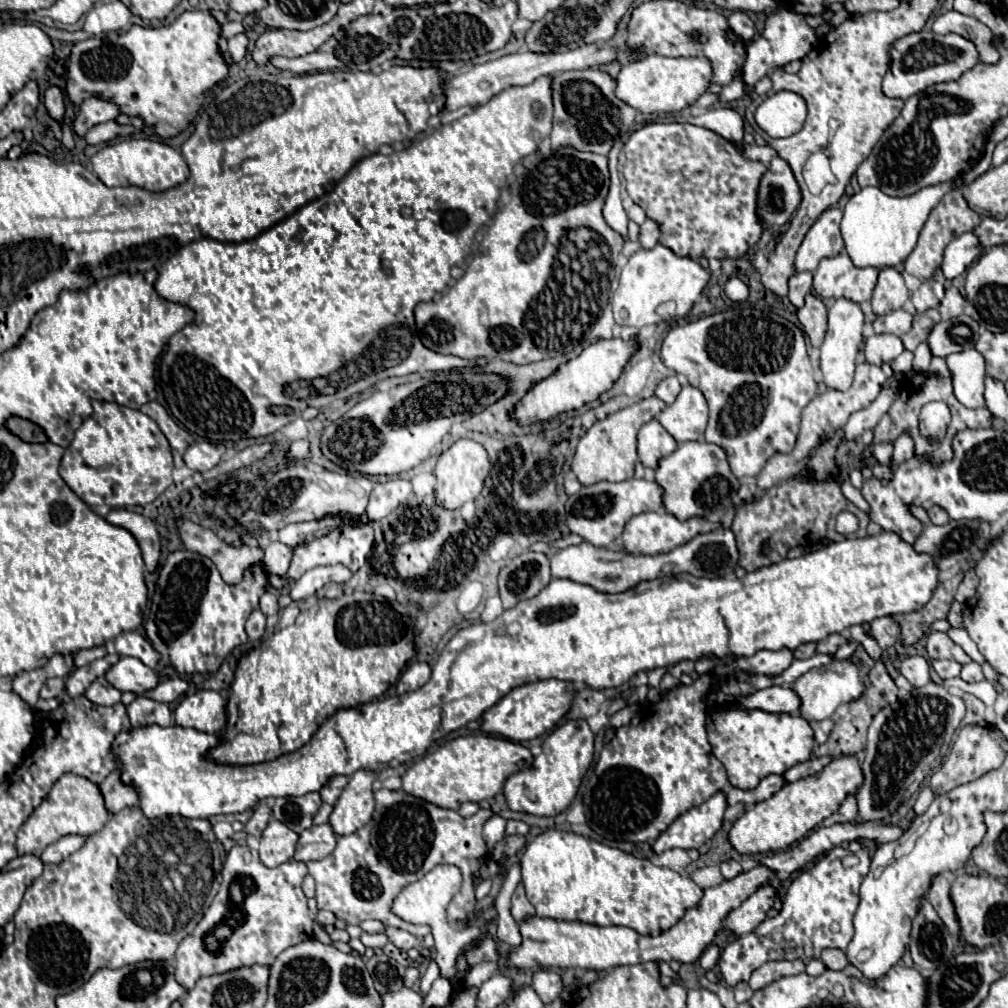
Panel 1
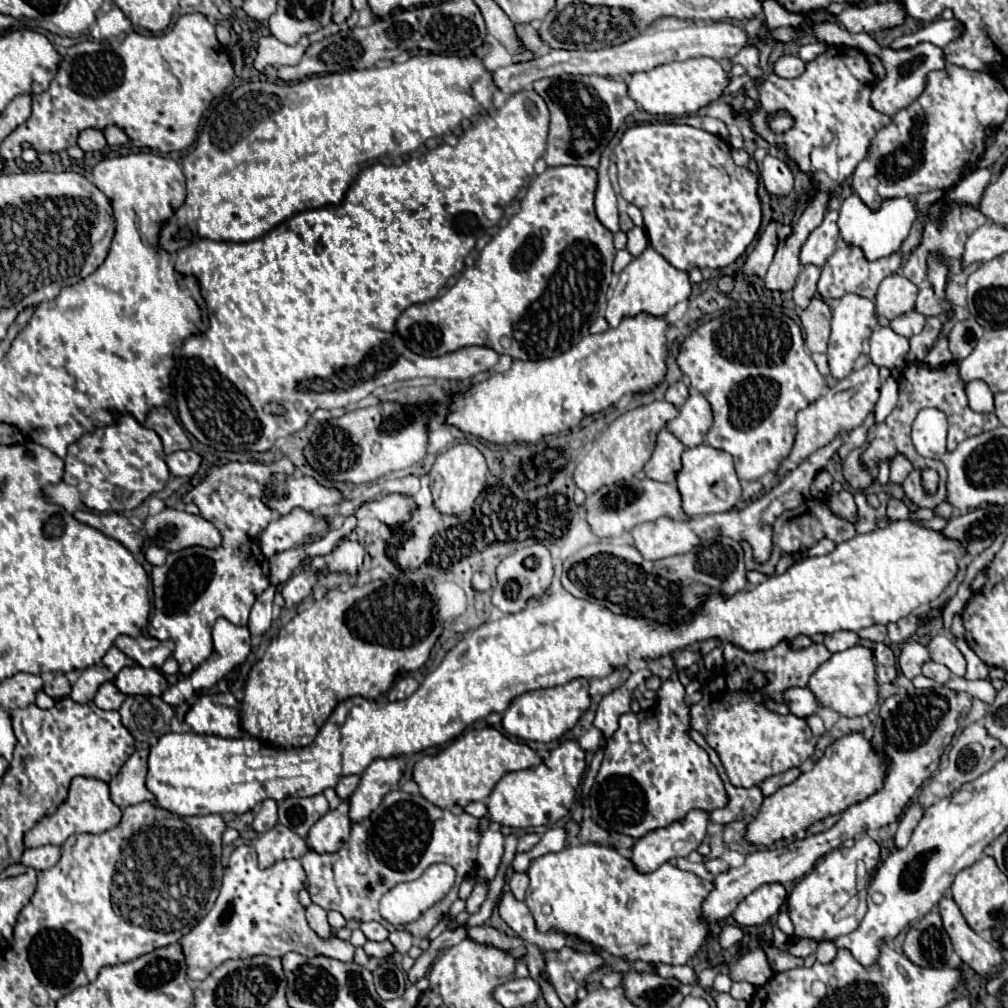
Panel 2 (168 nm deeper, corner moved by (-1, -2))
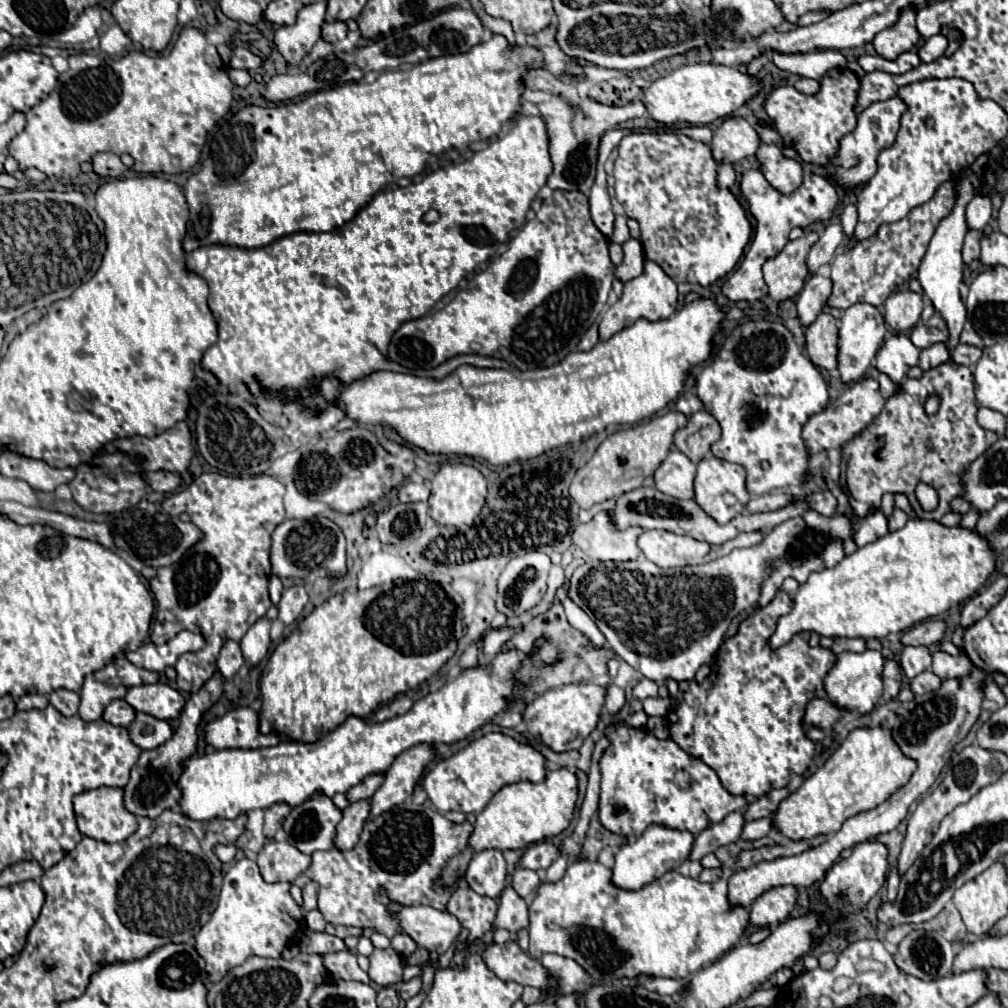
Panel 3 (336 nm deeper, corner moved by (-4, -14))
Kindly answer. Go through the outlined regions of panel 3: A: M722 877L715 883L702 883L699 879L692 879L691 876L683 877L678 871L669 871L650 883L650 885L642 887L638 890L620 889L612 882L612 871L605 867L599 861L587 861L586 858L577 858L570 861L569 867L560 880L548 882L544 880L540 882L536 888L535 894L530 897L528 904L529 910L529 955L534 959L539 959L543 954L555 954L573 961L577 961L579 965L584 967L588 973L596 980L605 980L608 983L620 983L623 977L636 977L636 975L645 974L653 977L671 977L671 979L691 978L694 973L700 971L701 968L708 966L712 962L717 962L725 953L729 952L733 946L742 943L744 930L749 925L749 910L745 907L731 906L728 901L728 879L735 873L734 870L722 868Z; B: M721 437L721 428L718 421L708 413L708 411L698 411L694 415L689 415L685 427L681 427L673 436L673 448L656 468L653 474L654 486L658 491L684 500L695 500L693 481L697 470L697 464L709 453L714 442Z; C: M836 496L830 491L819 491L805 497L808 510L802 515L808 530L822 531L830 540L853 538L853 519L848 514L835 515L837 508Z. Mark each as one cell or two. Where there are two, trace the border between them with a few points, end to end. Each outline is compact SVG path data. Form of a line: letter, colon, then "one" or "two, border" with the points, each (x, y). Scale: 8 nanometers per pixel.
A: one
B: two, border (673, 447), (683, 452), (696, 464)
C: two, border (808, 508), (813, 508), (822, 514), (834, 515)

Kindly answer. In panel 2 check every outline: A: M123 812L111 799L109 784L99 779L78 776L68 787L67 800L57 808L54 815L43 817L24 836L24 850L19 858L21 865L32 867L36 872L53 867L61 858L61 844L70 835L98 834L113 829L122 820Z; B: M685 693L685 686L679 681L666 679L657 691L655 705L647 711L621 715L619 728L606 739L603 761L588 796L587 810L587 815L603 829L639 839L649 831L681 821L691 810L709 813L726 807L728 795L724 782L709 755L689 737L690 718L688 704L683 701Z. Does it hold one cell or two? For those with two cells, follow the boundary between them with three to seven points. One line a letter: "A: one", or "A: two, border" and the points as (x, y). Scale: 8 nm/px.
A: two, border (59, 845), (49, 843), (24, 848)
B: one

